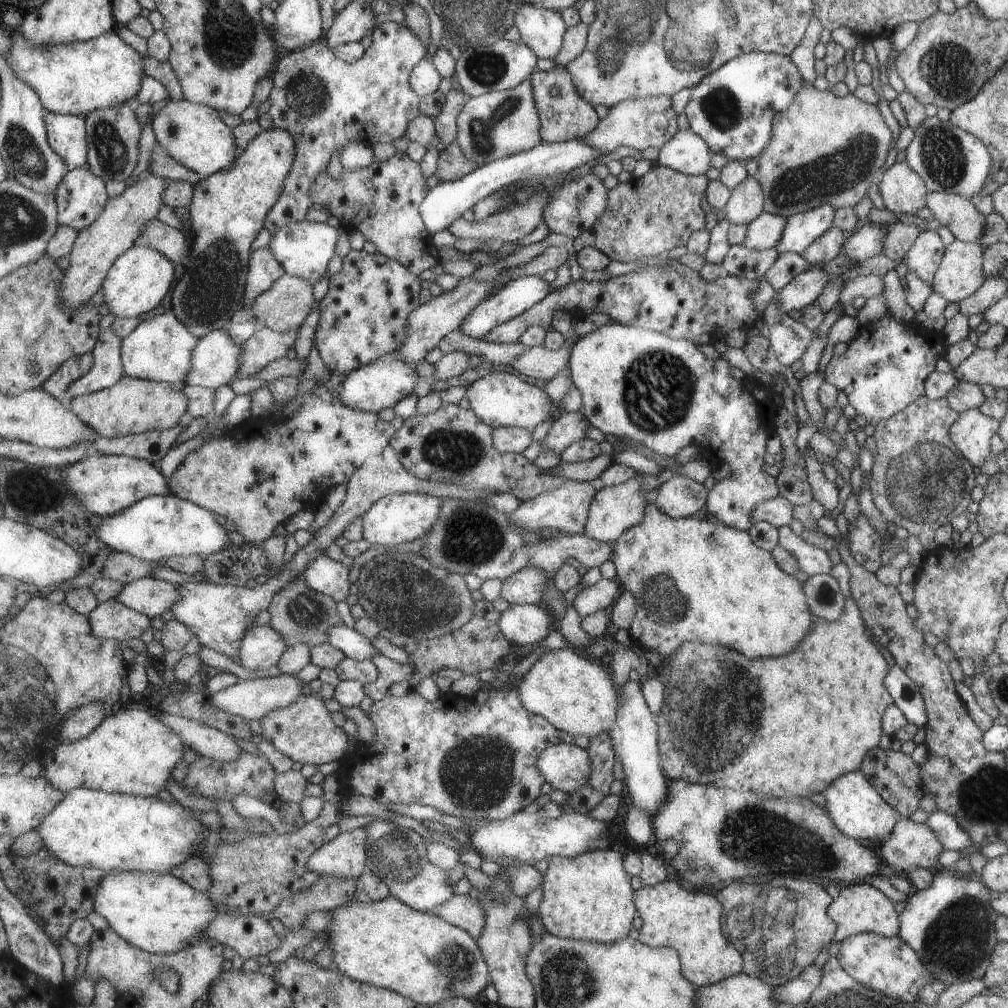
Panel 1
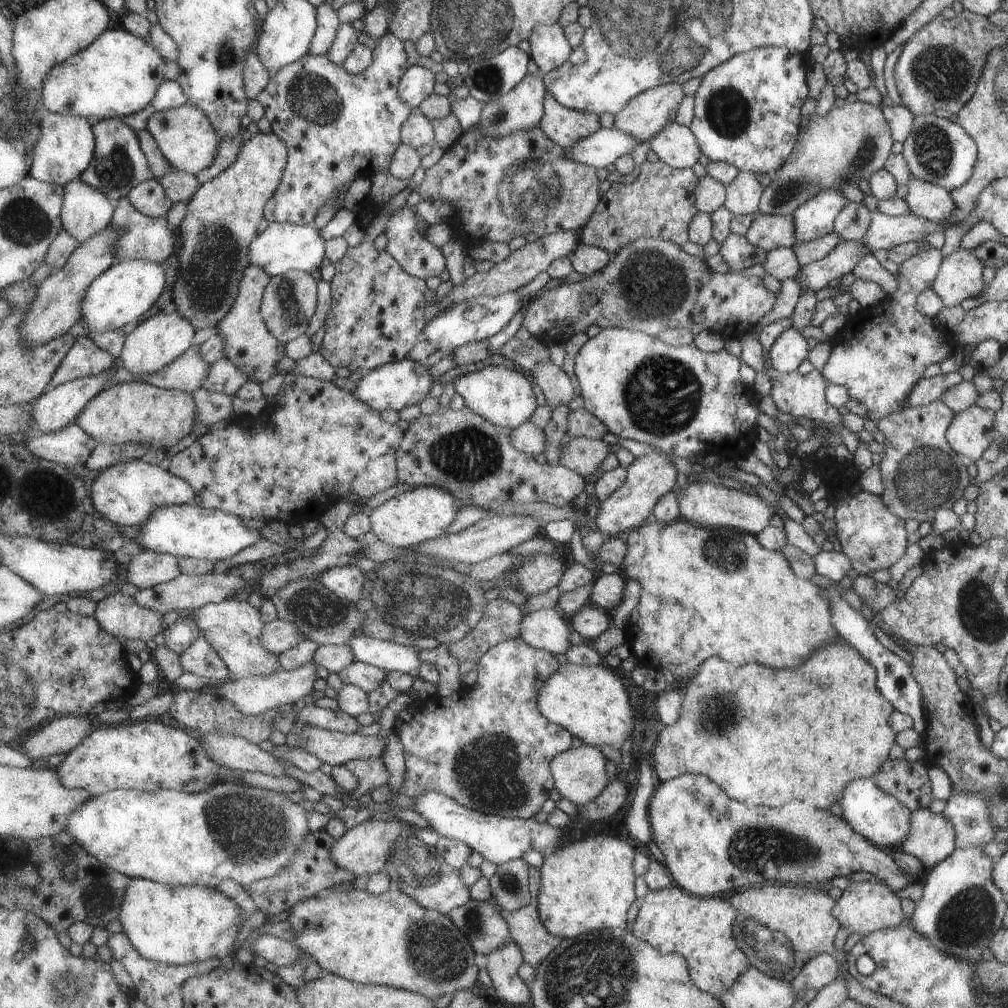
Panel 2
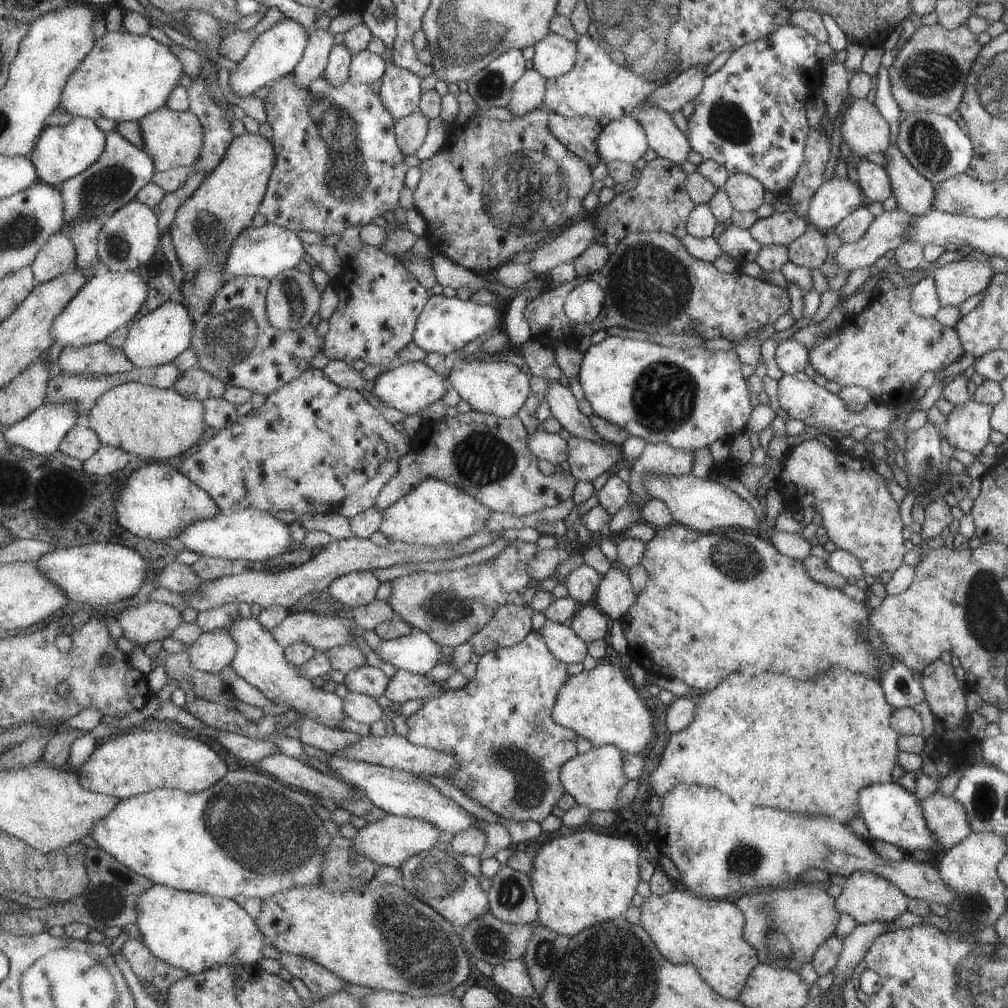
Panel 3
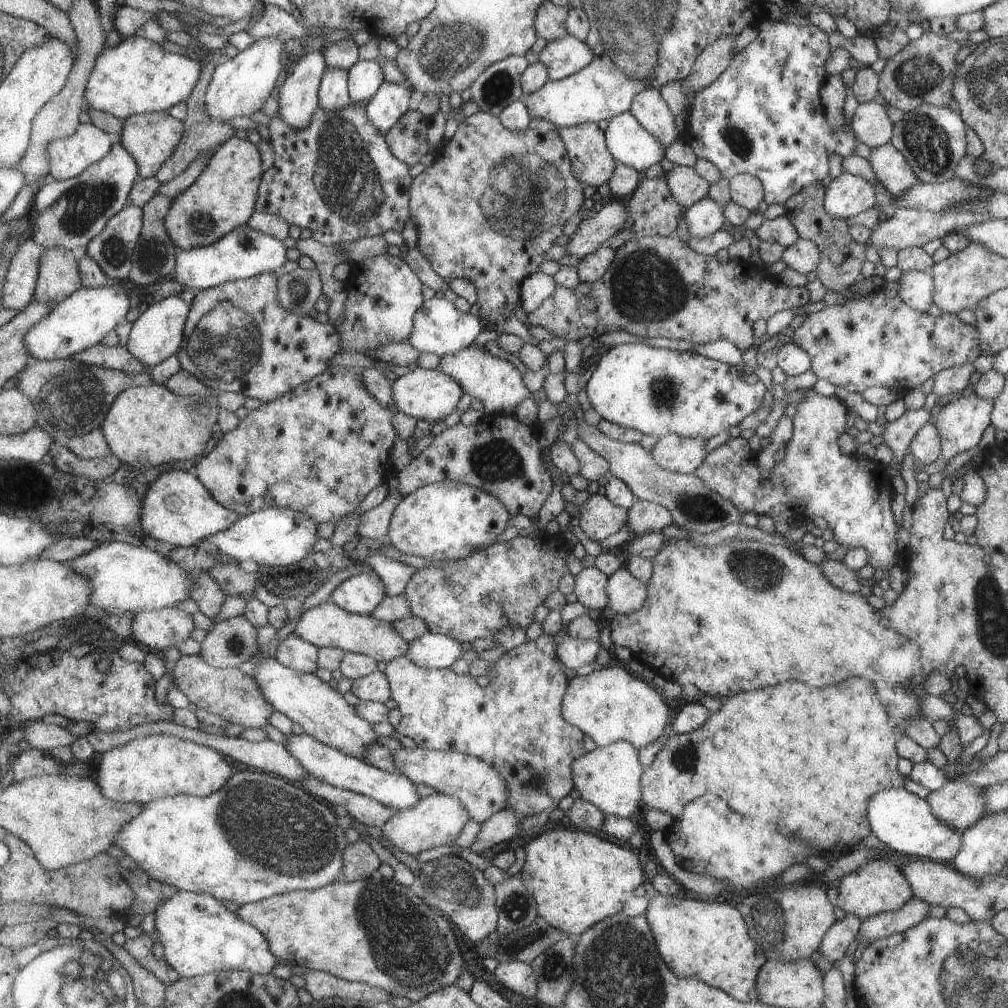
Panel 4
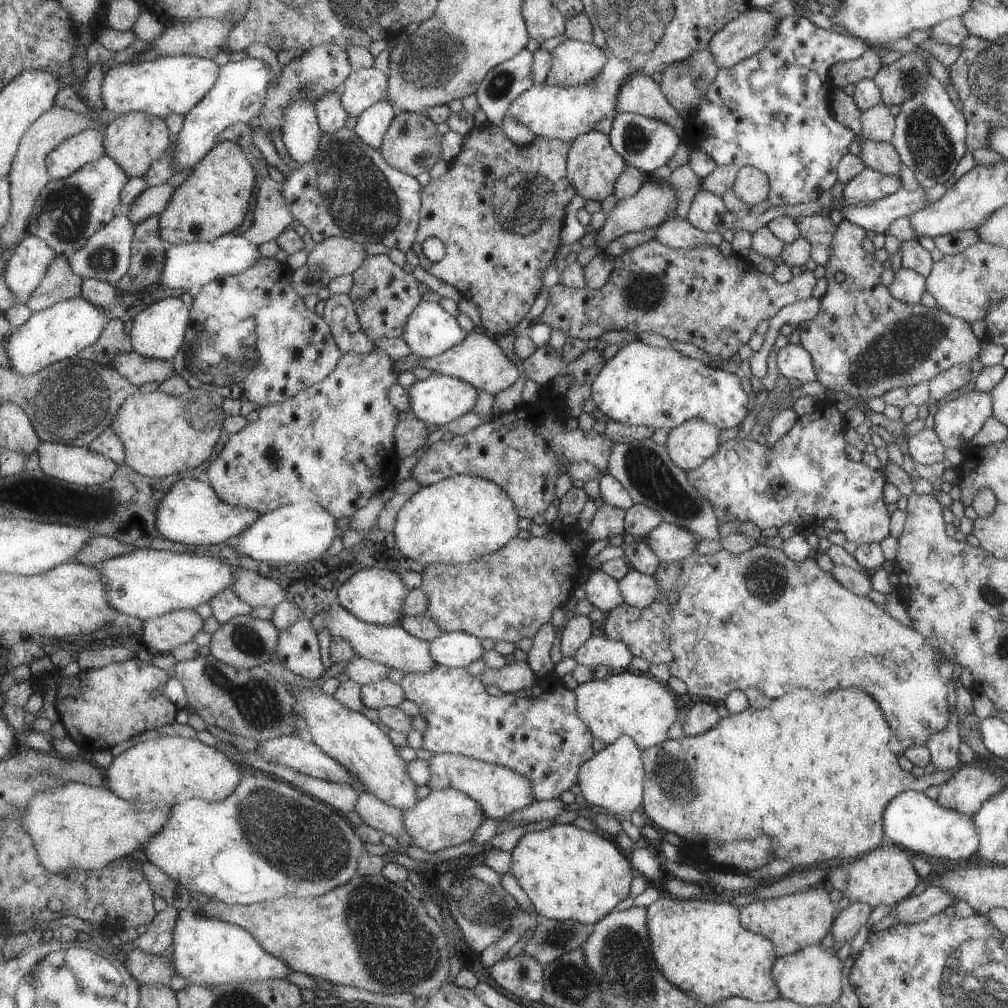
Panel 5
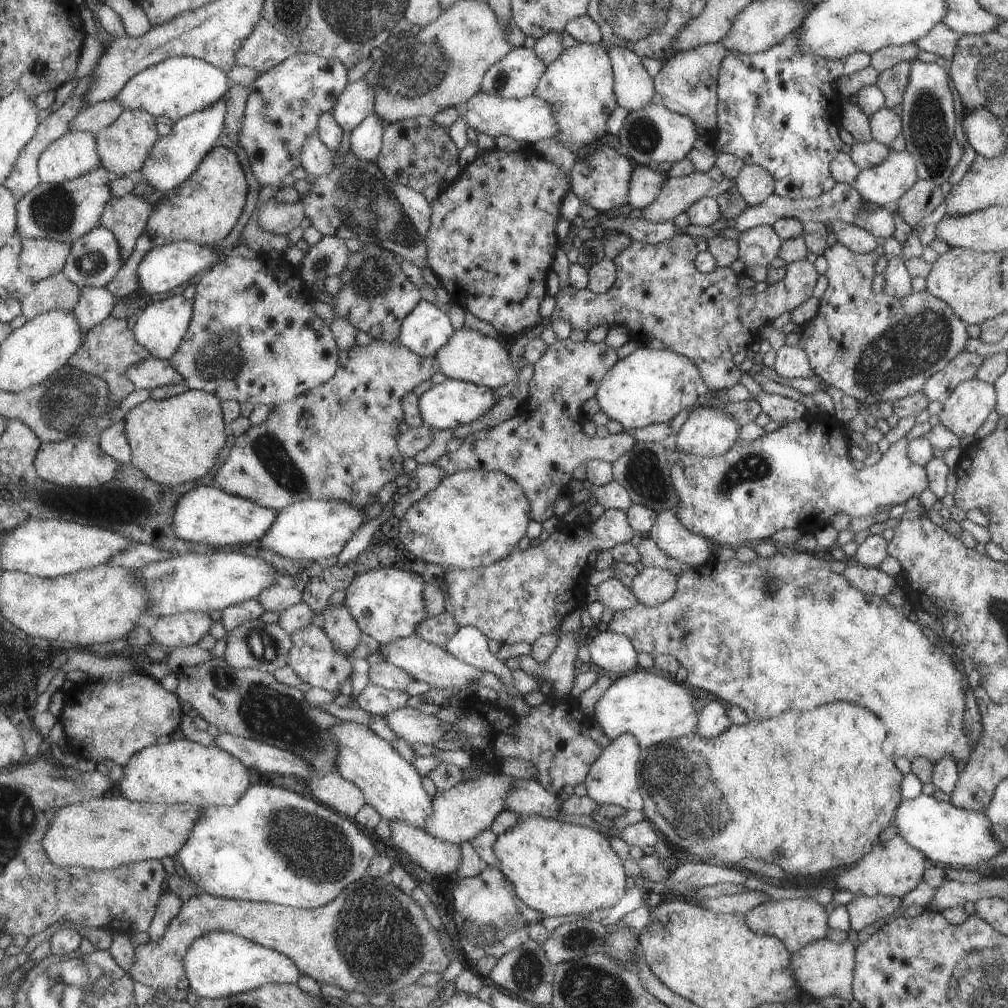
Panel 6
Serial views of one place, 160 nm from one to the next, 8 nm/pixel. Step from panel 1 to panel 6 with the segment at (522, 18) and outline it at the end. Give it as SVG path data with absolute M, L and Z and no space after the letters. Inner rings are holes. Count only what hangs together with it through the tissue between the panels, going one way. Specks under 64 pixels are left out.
M580 42L579 45L566 48L555 62L547 66L536 86L534 94L551 104L559 125L558 133L551 139L572 145L573 148L569 148L575 153L603 138L607 116L617 106L611 92L614 76L611 76L609 59L603 45Z

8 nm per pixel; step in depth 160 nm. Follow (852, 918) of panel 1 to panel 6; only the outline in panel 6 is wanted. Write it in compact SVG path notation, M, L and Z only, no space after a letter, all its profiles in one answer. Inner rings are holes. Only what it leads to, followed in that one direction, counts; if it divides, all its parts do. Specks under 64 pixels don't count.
M890 823L874 840L874 848L856 862L853 868L837 872L833 889L848 890L854 896L887 895L901 899L921 882L921 874L925 870L925 857L926 855L912 847L898 833L896 826Z

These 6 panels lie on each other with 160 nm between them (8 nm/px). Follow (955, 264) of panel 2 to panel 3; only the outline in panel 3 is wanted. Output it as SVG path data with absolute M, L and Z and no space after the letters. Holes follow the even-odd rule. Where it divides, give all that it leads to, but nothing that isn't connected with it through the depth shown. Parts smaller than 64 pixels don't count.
M965 250L965 255L972 254L973 257L957 260L957 262L949 262L933 270L931 277L933 278L935 294L937 296L940 307L945 306L958 306L967 298L985 291L987 284L989 284L989 278L993 276L993 270L989 268L985 255L979 252Z

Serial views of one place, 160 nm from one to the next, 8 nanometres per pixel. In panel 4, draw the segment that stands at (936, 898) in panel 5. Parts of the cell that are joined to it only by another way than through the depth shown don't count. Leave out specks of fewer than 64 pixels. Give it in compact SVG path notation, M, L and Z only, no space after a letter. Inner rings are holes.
M912 896L897 910L882 912L866 918L858 928L860 936L858 944L864 940L871 942L893 933L903 932L927 917L927 910L929 910L927 903Z

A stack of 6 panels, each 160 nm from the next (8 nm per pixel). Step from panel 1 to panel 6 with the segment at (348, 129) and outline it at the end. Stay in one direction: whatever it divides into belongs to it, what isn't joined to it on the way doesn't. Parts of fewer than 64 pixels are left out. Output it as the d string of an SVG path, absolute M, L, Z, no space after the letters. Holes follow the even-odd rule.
M350 149L343 162L334 165L334 171L326 177L315 178L311 184L311 194L299 202L305 203L306 216L311 220L311 225L323 236L336 236L347 240L355 238L364 244L375 243L384 249L390 250L420 269L429 268L427 235L432 225L432 204L422 192L394 183L381 170L376 162L367 162L360 159Z

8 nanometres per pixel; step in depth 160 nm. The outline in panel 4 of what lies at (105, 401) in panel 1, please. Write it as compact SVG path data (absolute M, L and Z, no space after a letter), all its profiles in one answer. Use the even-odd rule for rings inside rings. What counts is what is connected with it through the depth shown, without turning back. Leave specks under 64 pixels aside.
M153 383L142 387L131 387L122 392L115 399L101 428L104 430L111 450L123 463L135 468L151 469L167 462L179 462L179 460L189 460L205 455L203 450L217 429L220 410L217 395L184 397L169 390L167 385Z

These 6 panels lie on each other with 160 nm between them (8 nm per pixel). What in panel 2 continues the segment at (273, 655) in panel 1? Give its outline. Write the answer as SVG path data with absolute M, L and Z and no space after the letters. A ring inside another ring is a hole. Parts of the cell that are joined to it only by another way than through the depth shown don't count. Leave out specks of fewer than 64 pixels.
M278 619L267 623L266 629L261 634L263 648L277 656L283 655L287 650L292 650L305 639L307 636L302 635L301 628L297 628L290 620Z

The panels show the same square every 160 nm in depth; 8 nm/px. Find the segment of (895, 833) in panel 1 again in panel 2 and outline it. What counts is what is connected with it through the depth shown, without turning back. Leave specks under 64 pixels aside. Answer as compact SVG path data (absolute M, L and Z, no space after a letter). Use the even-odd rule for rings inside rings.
M927 807L910 812L910 826L903 838L899 842L897 850L917 858L923 867L934 867L939 862L954 853L954 830L951 822L943 814L933 814Z

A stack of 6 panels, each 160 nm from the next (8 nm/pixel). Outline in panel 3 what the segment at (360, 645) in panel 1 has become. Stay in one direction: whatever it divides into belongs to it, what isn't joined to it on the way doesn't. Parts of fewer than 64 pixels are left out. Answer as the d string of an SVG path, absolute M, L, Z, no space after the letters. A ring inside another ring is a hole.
M414 630L411 634L381 641L375 648L377 656L398 670L427 675L443 658L441 645L427 632Z

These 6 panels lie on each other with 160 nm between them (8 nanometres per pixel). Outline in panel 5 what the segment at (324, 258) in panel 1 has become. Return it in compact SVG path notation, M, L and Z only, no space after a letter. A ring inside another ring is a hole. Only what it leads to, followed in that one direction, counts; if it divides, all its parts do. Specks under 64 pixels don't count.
M229 233L208 243L199 241L172 245L166 254L160 283L164 288L188 291L195 284L202 287L214 278L242 273L261 258L258 246L249 241L244 234Z

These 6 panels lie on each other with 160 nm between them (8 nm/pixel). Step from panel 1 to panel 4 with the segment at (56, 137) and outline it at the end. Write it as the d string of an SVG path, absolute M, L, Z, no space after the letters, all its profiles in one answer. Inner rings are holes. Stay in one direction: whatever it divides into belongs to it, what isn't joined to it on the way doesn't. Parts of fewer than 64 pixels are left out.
M92 122L81 123L72 137L57 139L48 144L52 176L61 180L81 174L88 166L109 154L120 139Z

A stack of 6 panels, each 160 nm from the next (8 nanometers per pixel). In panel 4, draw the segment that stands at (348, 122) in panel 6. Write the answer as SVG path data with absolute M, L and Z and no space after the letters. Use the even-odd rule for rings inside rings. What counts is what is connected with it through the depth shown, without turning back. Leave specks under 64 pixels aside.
M376 60L356 62L348 73L349 90L353 103L371 100L386 81L383 67Z

